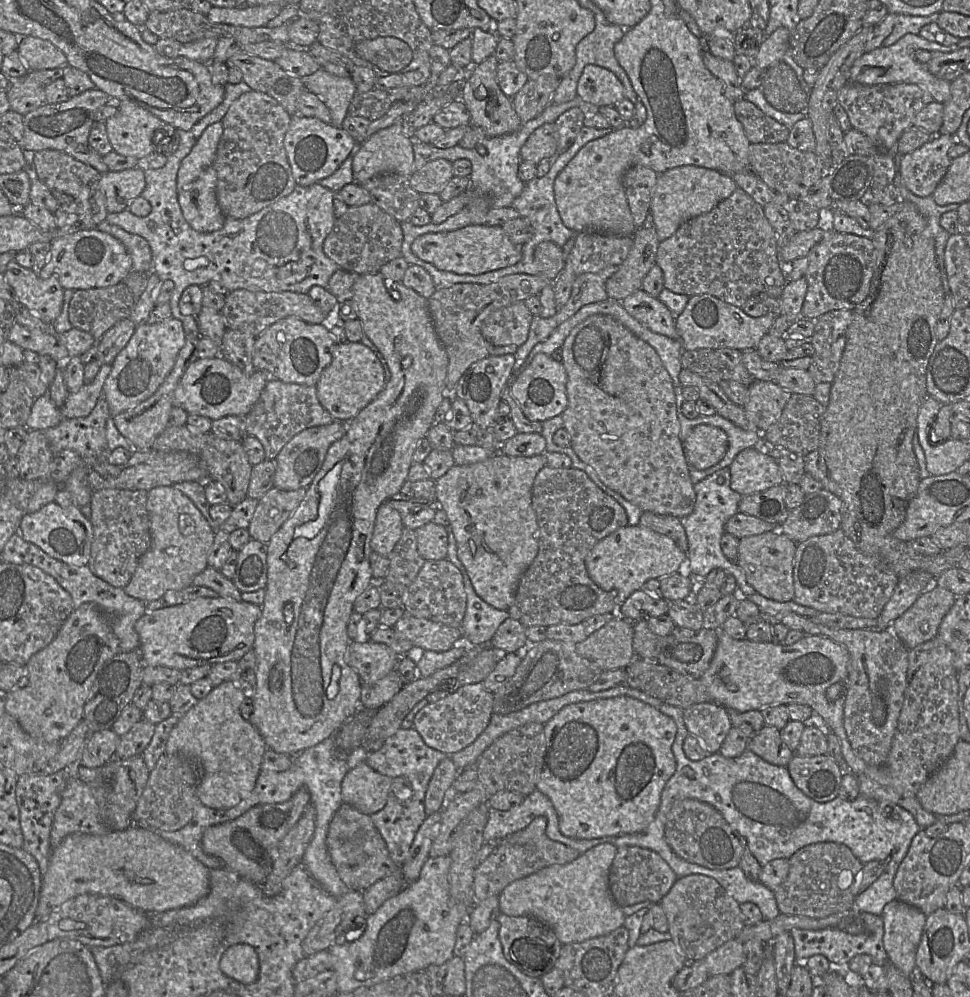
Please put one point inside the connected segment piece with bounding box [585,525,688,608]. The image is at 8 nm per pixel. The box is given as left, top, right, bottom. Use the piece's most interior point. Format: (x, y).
(621, 563)

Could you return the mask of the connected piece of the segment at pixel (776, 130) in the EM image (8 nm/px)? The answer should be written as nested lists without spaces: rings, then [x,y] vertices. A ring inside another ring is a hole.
[[[746,99],[734,102],[737,120],[751,144],[786,142],[790,129],[767,116],[756,105]]]

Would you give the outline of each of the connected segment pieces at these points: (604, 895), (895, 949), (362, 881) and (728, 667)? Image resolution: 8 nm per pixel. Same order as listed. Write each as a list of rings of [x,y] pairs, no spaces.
[[[602,843],[580,854],[570,863],[546,866],[529,876],[511,882],[499,894],[500,912],[507,916],[530,916],[545,923],[563,945],[581,943],[609,934],[623,926],[626,918],[622,911],[623,907],[615,903],[608,884],[609,869],[616,853],[617,848],[614,845]]]
[[[894,899],[884,906],[881,918],[888,961],[905,976],[911,977],[918,971],[916,951],[926,916],[916,907]]]
[[[344,802],[329,823],[326,846],[338,876],[349,890],[363,891],[402,868],[390,858],[386,843],[370,815],[363,814]]]
[[[738,593],[722,596],[706,613],[705,627],[713,628],[718,643],[708,669],[699,680],[712,702],[739,712],[760,710],[771,705],[802,704],[810,706],[826,732],[833,732],[840,740],[843,766],[858,776],[867,764],[853,751],[843,724],[845,696],[830,701],[826,689],[837,682],[846,682],[848,650],[841,644],[819,635],[804,635],[792,645],[776,642],[735,640],[723,631],[724,622],[735,615],[741,596]]]

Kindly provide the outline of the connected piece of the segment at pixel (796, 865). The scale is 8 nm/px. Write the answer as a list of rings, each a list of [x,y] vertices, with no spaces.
[[[820,842],[804,846],[789,858],[785,880],[774,891],[781,914],[823,918],[853,908],[863,864],[844,844]]]

